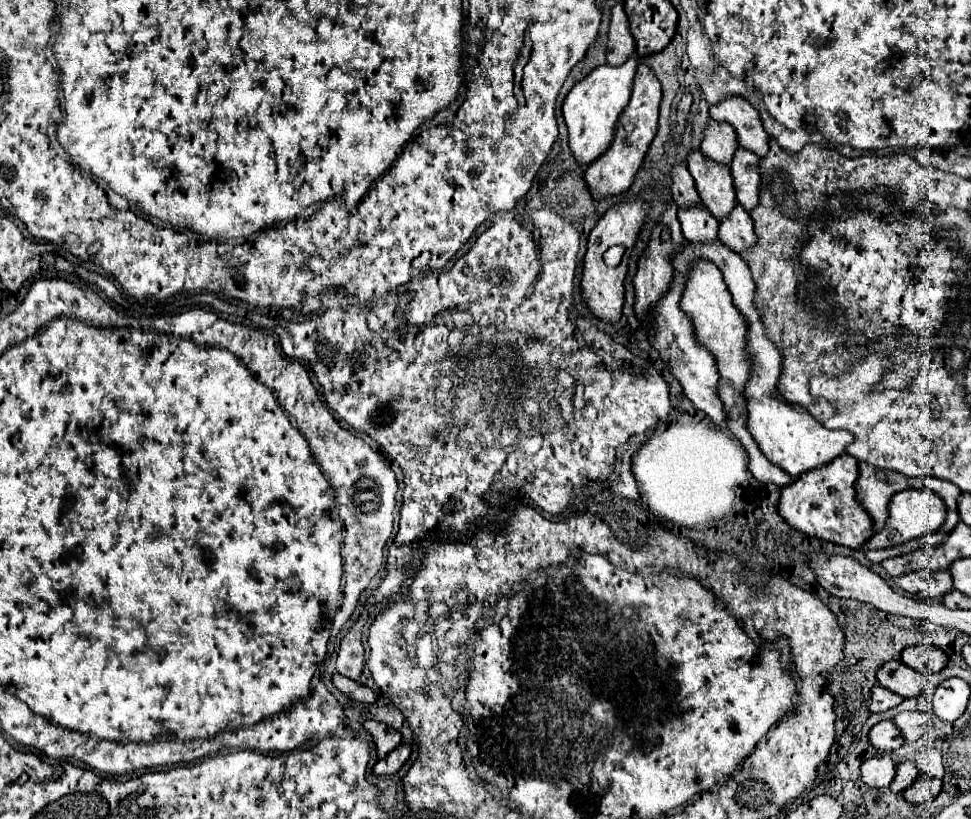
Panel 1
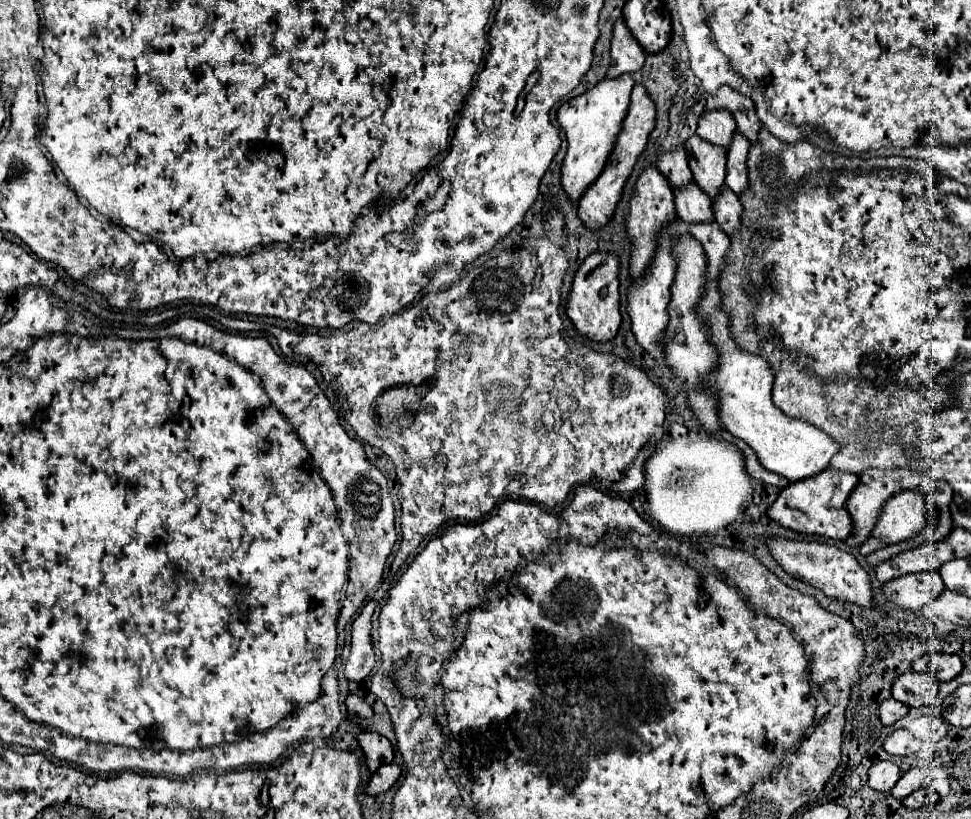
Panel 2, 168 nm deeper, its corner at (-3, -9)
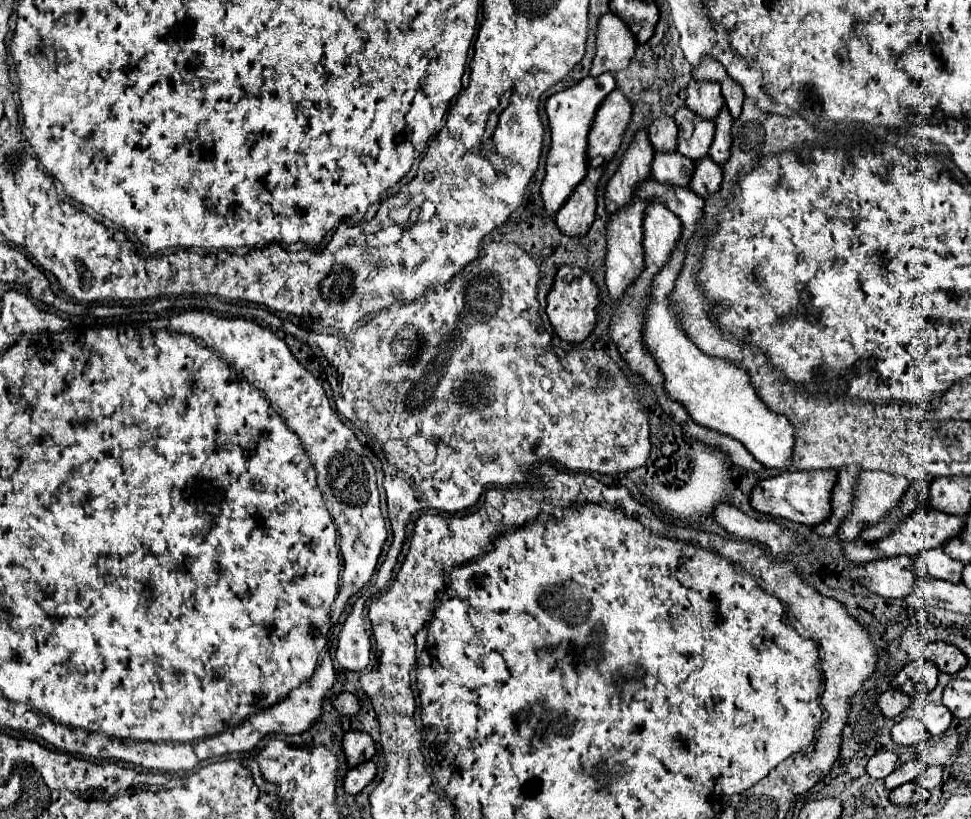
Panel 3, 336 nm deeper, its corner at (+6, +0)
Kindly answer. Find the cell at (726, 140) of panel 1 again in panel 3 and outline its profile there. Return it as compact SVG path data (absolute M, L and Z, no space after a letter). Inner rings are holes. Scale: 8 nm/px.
M690 82L686 88L686 106L704 120L714 120L724 106L718 82Z

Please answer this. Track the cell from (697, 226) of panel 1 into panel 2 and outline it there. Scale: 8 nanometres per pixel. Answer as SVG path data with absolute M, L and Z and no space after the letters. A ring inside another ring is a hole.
M695 181L683 185L683 187L673 187L675 195L675 211L677 215L687 221L687 223L703 223L703 221L713 221L711 213L711 199Z

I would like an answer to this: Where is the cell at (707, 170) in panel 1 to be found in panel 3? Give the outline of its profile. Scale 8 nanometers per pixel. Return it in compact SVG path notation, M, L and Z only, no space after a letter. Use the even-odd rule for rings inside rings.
M686 106L680 108L674 118L692 118L692 124L694 124L694 130L692 130L690 136L686 136L686 132L680 128L680 132L678 132L678 152L682 156L694 160L694 162L706 158L710 144L714 140L714 130L716 130L714 122L692 114Z

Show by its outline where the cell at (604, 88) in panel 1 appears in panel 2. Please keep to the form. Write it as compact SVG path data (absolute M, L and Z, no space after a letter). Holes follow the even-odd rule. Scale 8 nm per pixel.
M621 75L617 79L603 79L593 89L579 97L565 101L557 111L557 121L567 137L567 155L561 167L561 187L571 201L577 201L587 185L593 185L601 175L605 161L615 145L617 133L621 129L621 119L625 119L629 109L629 95L633 89L631 75Z

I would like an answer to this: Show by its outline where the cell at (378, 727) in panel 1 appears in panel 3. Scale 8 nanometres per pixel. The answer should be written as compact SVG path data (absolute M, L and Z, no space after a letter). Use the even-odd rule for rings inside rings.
M350 730L344 734L342 748L350 766L358 766L366 760L372 760L376 754L376 744L372 736L368 736L366 732L356 732L356 730Z

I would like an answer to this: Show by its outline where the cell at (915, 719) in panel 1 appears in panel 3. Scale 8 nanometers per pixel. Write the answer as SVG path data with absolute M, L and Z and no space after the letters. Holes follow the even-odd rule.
M940 702L924 704L924 706L920 706L918 710L914 710L912 716L920 718L920 720L926 724L928 732L934 734L934 736L936 736L936 734L942 734L942 732L950 726L950 720L952 720L950 710L948 710L944 704L940 704Z

